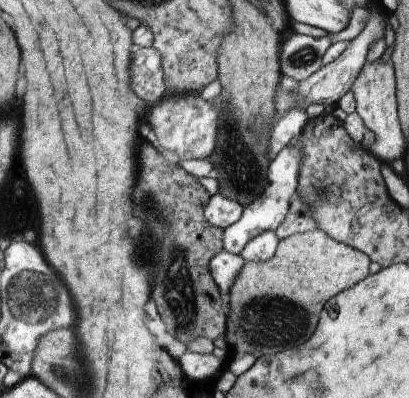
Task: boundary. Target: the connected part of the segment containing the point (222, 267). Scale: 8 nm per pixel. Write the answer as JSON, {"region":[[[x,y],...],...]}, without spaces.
{"region":[[[226,249],[212,259],[210,264],[212,276],[221,292],[224,293],[225,299],[229,298],[231,288],[245,264],[246,261],[242,255],[228,252]]]}

